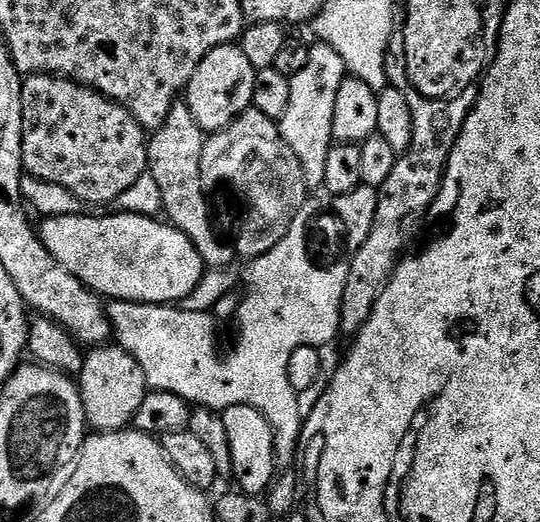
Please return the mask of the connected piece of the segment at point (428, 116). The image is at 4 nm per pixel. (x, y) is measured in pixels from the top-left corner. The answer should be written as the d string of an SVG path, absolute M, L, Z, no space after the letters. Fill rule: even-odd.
M414 90L407 92L409 110L413 114L413 138L407 151L396 159L389 178L385 178L379 187L377 218L373 218L373 230L369 230L365 246L354 249L352 256L355 257L349 260L340 308L344 333L354 334L362 330L383 285L391 279L401 257L408 251L406 248L414 242L423 224L423 215L432 211L439 187L443 184L449 154L461 134L465 118L475 104L475 98L476 93L471 90L457 91L446 99L431 99Z

